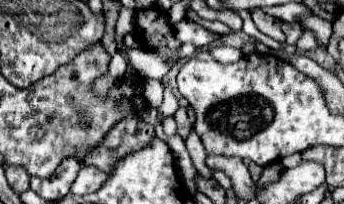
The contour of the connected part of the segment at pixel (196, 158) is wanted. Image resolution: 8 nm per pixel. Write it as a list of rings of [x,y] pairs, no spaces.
[[[188,106],[186,109],[191,123],[190,134],[185,140],[187,151],[192,159],[192,162],[197,172],[206,178],[212,178],[212,172],[205,164],[207,155],[205,153],[203,143],[201,142],[201,138],[199,138],[194,129],[195,114],[190,106]]]

